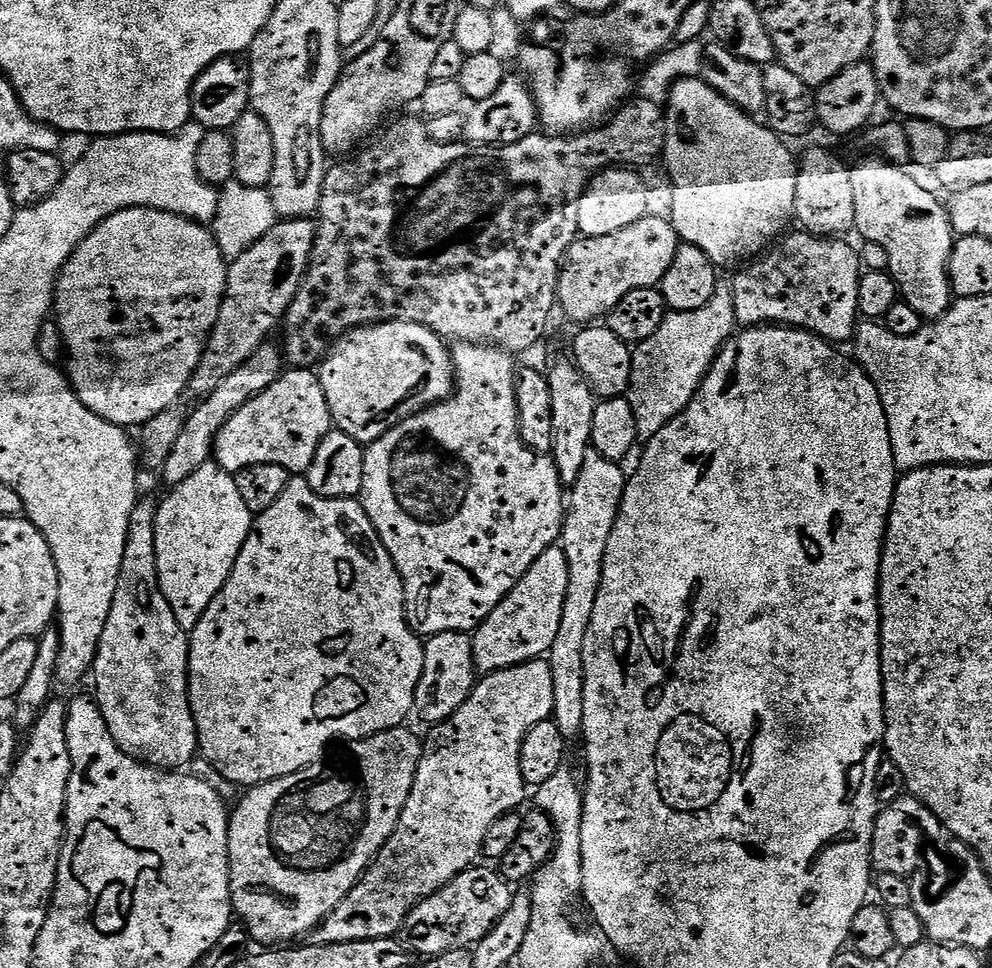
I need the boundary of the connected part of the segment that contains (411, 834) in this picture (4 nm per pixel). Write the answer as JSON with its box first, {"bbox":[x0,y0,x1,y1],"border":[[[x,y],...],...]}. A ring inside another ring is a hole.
{"bbox":[314,659,554,944],"border":[[[547,659],[528,660],[525,664],[519,664],[513,668],[503,668],[497,672],[487,673],[472,689],[470,698],[466,698],[463,706],[454,713],[452,717],[444,721],[443,724],[437,724],[431,729],[432,732],[426,736],[426,743],[422,748],[420,765],[416,771],[414,778],[414,786],[408,795],[406,806],[400,815],[400,821],[396,824],[395,830],[390,834],[390,838],[382,846],[382,850],[376,856],[376,859],[369,864],[368,869],[360,875],[360,881],[350,890],[350,894],[346,894],[346,898],[337,908],[331,912],[319,928],[315,929],[314,940],[318,944],[337,944],[338,942],[358,942],[359,940],[387,940],[395,937],[399,933],[400,928],[404,924],[404,920],[408,916],[408,911],[417,904],[419,900],[423,900],[425,896],[434,894],[442,886],[449,884],[459,872],[464,872],[468,868],[473,867],[477,863],[478,857],[484,851],[484,839],[486,838],[486,830],[490,830],[490,826],[494,826],[494,822],[498,822],[498,818],[502,818],[508,812],[517,811],[524,800],[524,791],[526,785],[522,778],[522,770],[520,769],[520,751],[522,750],[522,742],[526,738],[526,734],[534,726],[538,726],[538,722],[549,719],[552,716],[552,707],[554,706],[554,678],[552,677],[552,668],[549,666]]]}

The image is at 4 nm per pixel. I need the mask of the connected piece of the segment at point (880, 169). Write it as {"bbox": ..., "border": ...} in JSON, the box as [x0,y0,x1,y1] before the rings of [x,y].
{"bbox":[851,158,954,321],"border":[[[883,158],[864,160],[857,168],[851,169],[854,182],[854,218],[855,231],[861,232],[867,243],[882,246],[886,250],[888,271],[896,279],[896,287],[903,303],[914,306],[925,321],[937,320],[952,303],[954,293],[948,280],[948,259],[952,253],[954,233],[952,223],[948,221],[948,210],[943,203],[936,201],[932,192],[927,192],[903,167],[888,163]]]}

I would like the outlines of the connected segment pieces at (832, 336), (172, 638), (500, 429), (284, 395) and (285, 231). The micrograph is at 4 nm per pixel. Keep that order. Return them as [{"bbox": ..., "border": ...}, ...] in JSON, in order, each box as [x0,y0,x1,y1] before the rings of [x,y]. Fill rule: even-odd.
[{"bbox":[731,231,861,346],"border":[[[789,231],[779,243],[769,247],[747,266],[741,267],[736,277],[731,277],[737,325],[744,328],[800,328],[837,346],[843,345],[843,340],[851,336],[853,339],[858,332],[861,253],[857,249],[855,252],[847,244],[847,239],[795,231]]]},{"bbox":[94,495,198,770],"border":[[[141,495],[130,514],[126,550],[122,554],[122,570],[118,574],[118,586],[114,590],[114,602],[110,618],[106,618],[106,630],[102,630],[100,645],[96,648],[94,699],[100,707],[104,724],[115,733],[115,741],[146,760],[158,764],[173,765],[184,770],[198,756],[196,718],[192,703],[188,701],[188,646],[189,637],[174,618],[174,610],[160,593],[158,562],[154,550],[154,526],[156,525],[157,497]]]},{"bbox":[359,342,566,638],"border":[[[467,342],[451,345],[452,370],[456,393],[449,400],[421,407],[420,412],[405,418],[401,424],[393,423],[385,436],[379,436],[375,442],[364,449],[364,477],[359,499],[364,505],[364,513],[376,527],[382,546],[390,554],[394,566],[404,583],[404,619],[407,627],[421,638],[437,636],[443,632],[467,632],[480,627],[480,623],[491,614],[514,590],[514,586],[534,566],[538,554],[542,554],[559,541],[560,529],[564,527],[566,511],[566,488],[560,483],[556,461],[551,455],[532,451],[524,445],[520,436],[520,419],[516,413],[516,377],[518,364],[515,364],[503,347],[488,342]]]},{"bbox":[214,368,333,474],"border":[[[293,368],[279,376],[268,389],[250,398],[221,426],[214,445],[214,462],[222,470],[233,474],[255,464],[277,464],[289,474],[304,474],[310,462],[314,462],[314,454],[322,438],[333,428],[330,406],[326,402],[319,375],[312,368]]]},{"bbox":[186,218,317,397],"border":[[[284,218],[276,223],[265,236],[258,238],[250,250],[231,261],[227,265],[228,281],[224,287],[224,297],[218,310],[218,318],[212,327],[212,333],[208,335],[208,342],[190,378],[186,392],[190,397],[208,397],[212,391],[217,389],[223,380],[226,380],[238,366],[242,366],[248,358],[260,346],[269,339],[272,331],[277,331],[278,325],[283,321],[290,302],[295,298],[296,292],[300,289],[300,284],[304,280],[304,273],[308,270],[308,262],[312,259],[312,248],[316,244],[317,225],[308,218]]]}]

